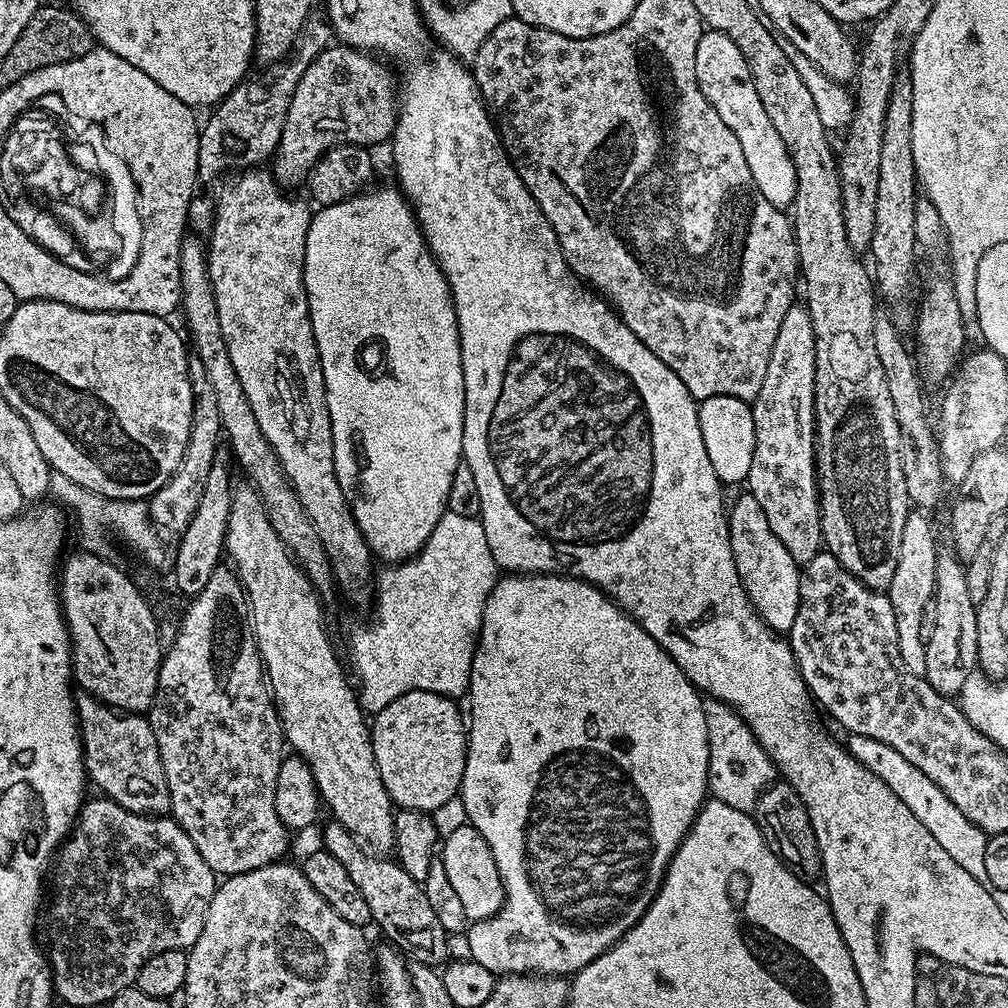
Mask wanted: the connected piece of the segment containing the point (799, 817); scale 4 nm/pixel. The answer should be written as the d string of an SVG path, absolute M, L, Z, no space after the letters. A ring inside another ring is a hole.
M773 782L758 798L754 819L772 853L799 880L816 882L821 879L822 865L818 842L814 838L814 826L810 826L810 814L806 814L806 806L802 798L798 798L798 794L790 785Z

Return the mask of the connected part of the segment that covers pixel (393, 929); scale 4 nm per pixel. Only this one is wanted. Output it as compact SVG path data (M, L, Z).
M329 822L324 828L323 851L334 854L342 866L350 873L350 878L362 890L370 906L372 924L385 932L393 945L399 946L413 961L440 966L449 959L448 932L442 928L433 907L427 901L425 885L410 878L406 870L395 859L384 854L373 854L346 826Z

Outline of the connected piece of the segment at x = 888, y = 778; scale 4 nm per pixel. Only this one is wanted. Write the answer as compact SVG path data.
M865 736L855 737L854 743L857 753L864 752L860 754L866 770L870 770L882 782L886 782L886 786L890 786L890 790L894 790L894 794L898 794L898 798L906 802L910 814L914 814L914 818L918 818L918 822L922 822L922 826L926 826L926 830L934 834L934 839L942 845L942 850L946 850L946 854L950 854L950 858L954 858L954 862L958 862L958 866L962 866L966 874L971 874L972 877L978 878L978 882L987 884L986 865L982 857L986 855L988 833L974 826L974 822L970 822L966 814L962 814L962 810L958 810L958 806L954 806L954 802L950 802L946 794L942 794L937 784L930 782L930 778L926 778L926 774L922 774L918 766L906 762L906 758L898 754L898 750L886 746L886 742L878 742Z

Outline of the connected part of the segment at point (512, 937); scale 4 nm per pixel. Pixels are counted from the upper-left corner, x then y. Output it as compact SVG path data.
M504 574L486 598L480 640L472 659L466 693L472 699L472 720L467 725L468 757L459 799L464 801L468 823L486 838L498 862L504 887L504 907L467 929L472 959L497 974L539 974L571 977L612 948L646 914L664 884L668 864L684 841L704 805L708 791L708 739L701 693L682 674L678 662L646 634L634 617L594 584L563 574Z

